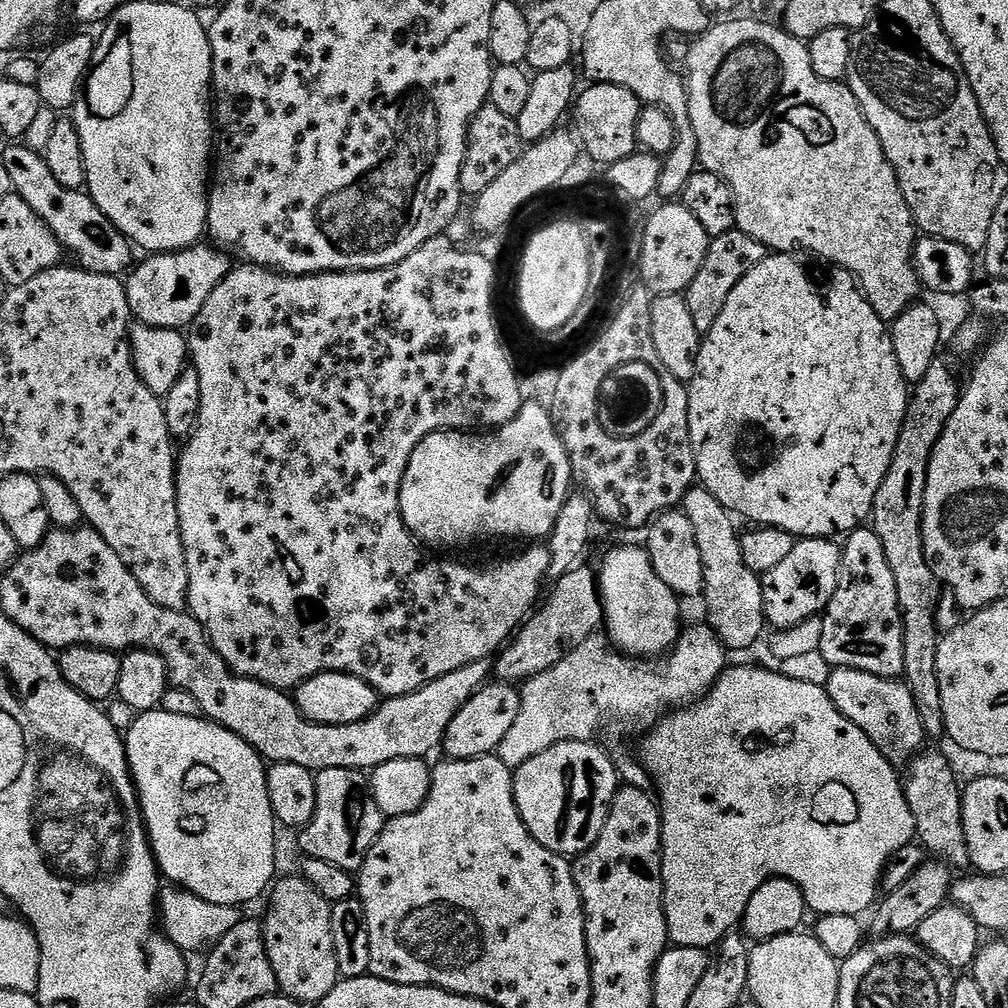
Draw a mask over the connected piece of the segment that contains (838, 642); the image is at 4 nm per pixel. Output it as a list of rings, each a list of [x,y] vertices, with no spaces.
[[[871,527],[847,533],[840,553],[840,584],[824,609],[821,654],[832,668],[866,670],[895,680],[904,675],[904,620],[898,606],[894,574],[886,562],[882,542]]]

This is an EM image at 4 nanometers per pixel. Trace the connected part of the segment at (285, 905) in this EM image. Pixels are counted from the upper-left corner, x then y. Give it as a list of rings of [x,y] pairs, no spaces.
[[[303,875],[288,876],[285,880],[277,879],[271,889],[272,901],[268,904],[268,913],[262,916],[264,941],[270,958],[270,966],[276,975],[279,991],[285,996],[292,996],[301,1005],[314,1006],[341,980],[338,970],[338,958],[334,954],[334,930],[330,930],[332,904]]]

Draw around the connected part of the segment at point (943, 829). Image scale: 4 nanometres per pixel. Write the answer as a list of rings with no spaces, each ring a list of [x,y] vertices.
[[[924,750],[907,765],[908,777],[903,777],[904,797],[914,814],[914,826],[919,843],[929,853],[937,852],[939,859],[953,870],[972,868],[970,850],[964,837],[964,819],[962,818],[962,780],[956,777],[952,764],[940,752]]]

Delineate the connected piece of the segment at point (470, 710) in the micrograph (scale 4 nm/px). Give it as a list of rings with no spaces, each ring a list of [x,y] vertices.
[[[489,682],[480,691],[454,714],[454,722],[444,735],[442,752],[450,760],[473,760],[479,756],[490,756],[506,738],[510,726],[518,718],[518,706],[520,705],[520,688],[512,682]]]

